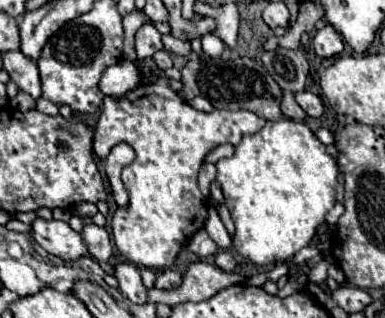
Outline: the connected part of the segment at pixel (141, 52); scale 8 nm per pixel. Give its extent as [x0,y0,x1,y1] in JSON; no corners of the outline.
[136,24,162,64]

